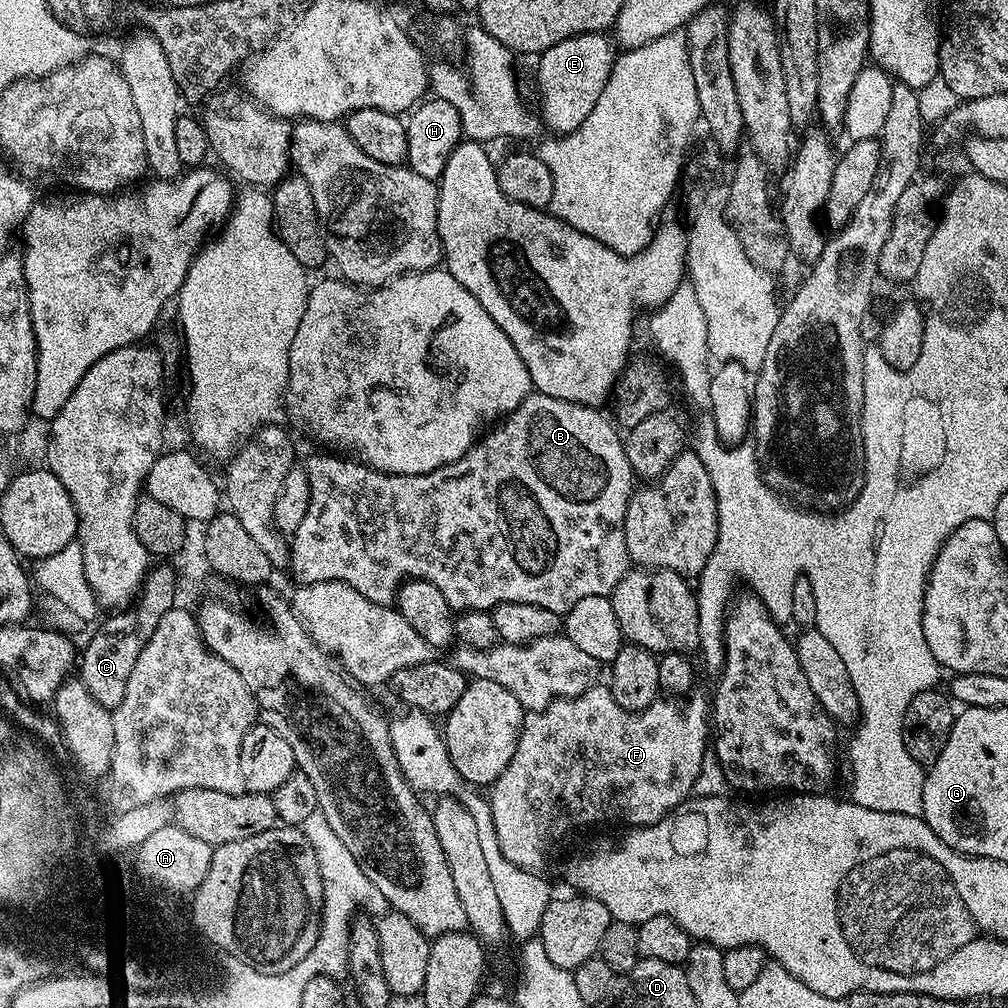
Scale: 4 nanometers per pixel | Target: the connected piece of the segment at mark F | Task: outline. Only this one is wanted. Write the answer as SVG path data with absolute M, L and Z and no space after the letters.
M593 686L587 688L581 696L562 698L550 702L541 712L528 712L524 717L524 725L518 738L518 746L514 750L514 758L510 758L510 766L502 770L498 779L490 785L490 795L487 797L494 818L494 830L500 843L502 854L514 866L518 866L524 872L541 871L540 867L547 862L548 847L555 840L560 840L571 828L580 828L583 824L604 824L607 820L621 820L632 828L645 828L648 824L653 824L668 815L669 812L676 811L685 803L684 799L692 796L694 778L698 778L698 770L702 770L702 758L710 748L710 704L707 699L700 696L689 695L687 698L658 698L650 706L646 706L641 712L631 712L622 706L618 706L612 697L611 687Z

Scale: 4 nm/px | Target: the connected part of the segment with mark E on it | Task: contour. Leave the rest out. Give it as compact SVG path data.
M587 32L566 38L539 53L536 64L536 88L540 91L538 116L552 134L578 130L594 110L594 102L606 90L612 64L618 55L613 41L603 32Z

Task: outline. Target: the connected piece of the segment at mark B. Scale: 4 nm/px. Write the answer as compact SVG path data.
M533 391L495 427L485 431L468 452L462 454L462 458L426 474L403 476L379 472L377 468L370 468L355 458L345 458L340 454L310 457L303 465L310 478L310 510L306 510L306 518L302 518L298 530L290 536L290 573L296 579L295 583L301 585L313 580L342 580L358 590L362 598L391 605L404 581L431 580L434 586L438 586L438 590L442 590L442 594L446 594L446 602L450 602L457 613L491 612L499 604L526 602L530 606L542 606L546 610L563 614L578 606L582 598L611 597L618 582L622 582L622 578L630 570L624 519L628 499L634 491L634 473L626 458L624 442L617 425L609 417L608 421L600 411L596 406L566 402L562 398L550 398L546 394Z

